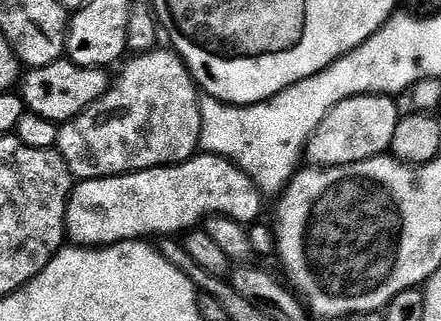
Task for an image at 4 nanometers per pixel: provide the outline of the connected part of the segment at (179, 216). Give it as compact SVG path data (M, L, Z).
M200 152L176 166L136 170L118 178L77 181L68 198L64 228L75 245L99 248L116 242L148 240L151 234L176 236L193 229L202 215L224 214L235 222L249 224L260 214L260 198L261 191L233 162Z

